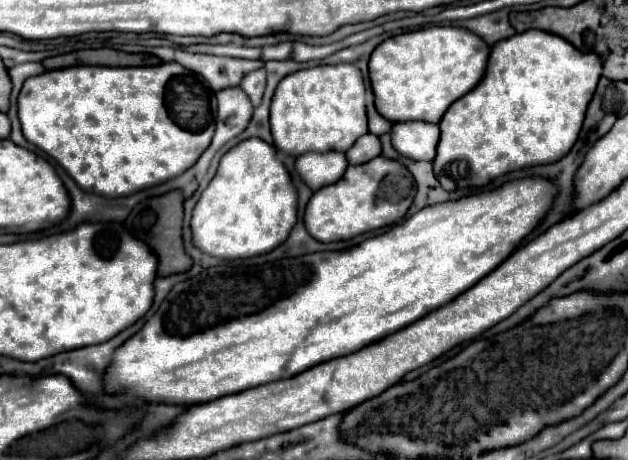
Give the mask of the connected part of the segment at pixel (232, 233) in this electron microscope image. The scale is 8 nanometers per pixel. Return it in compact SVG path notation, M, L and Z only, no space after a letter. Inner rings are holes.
M250 138L220 160L218 172L192 212L192 244L214 258L252 258L278 248L296 224L298 194L288 170L276 160L274 146Z

